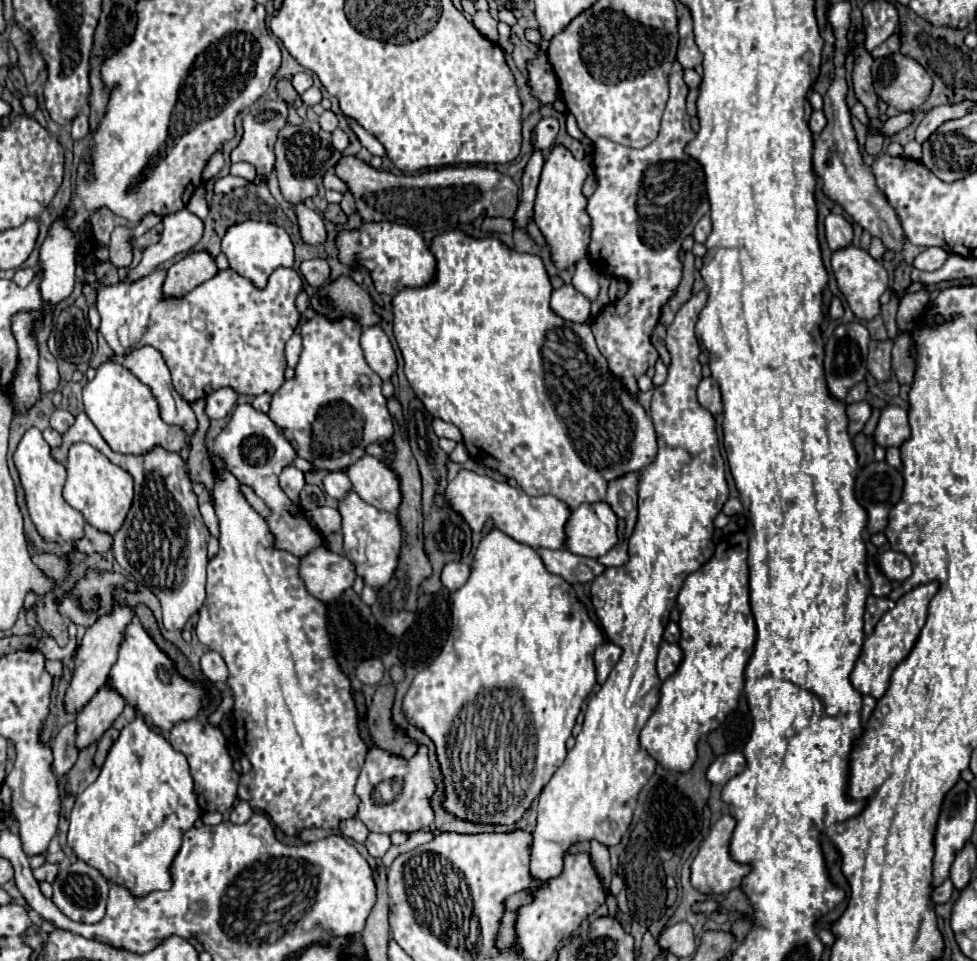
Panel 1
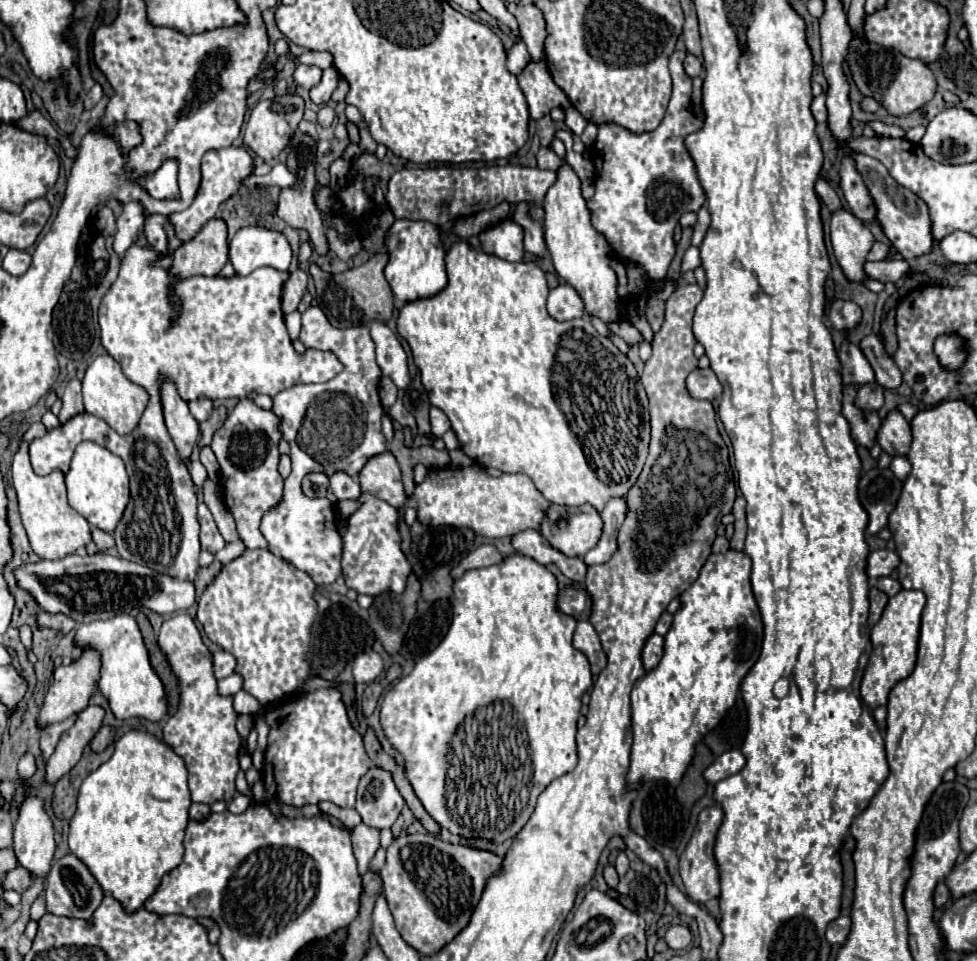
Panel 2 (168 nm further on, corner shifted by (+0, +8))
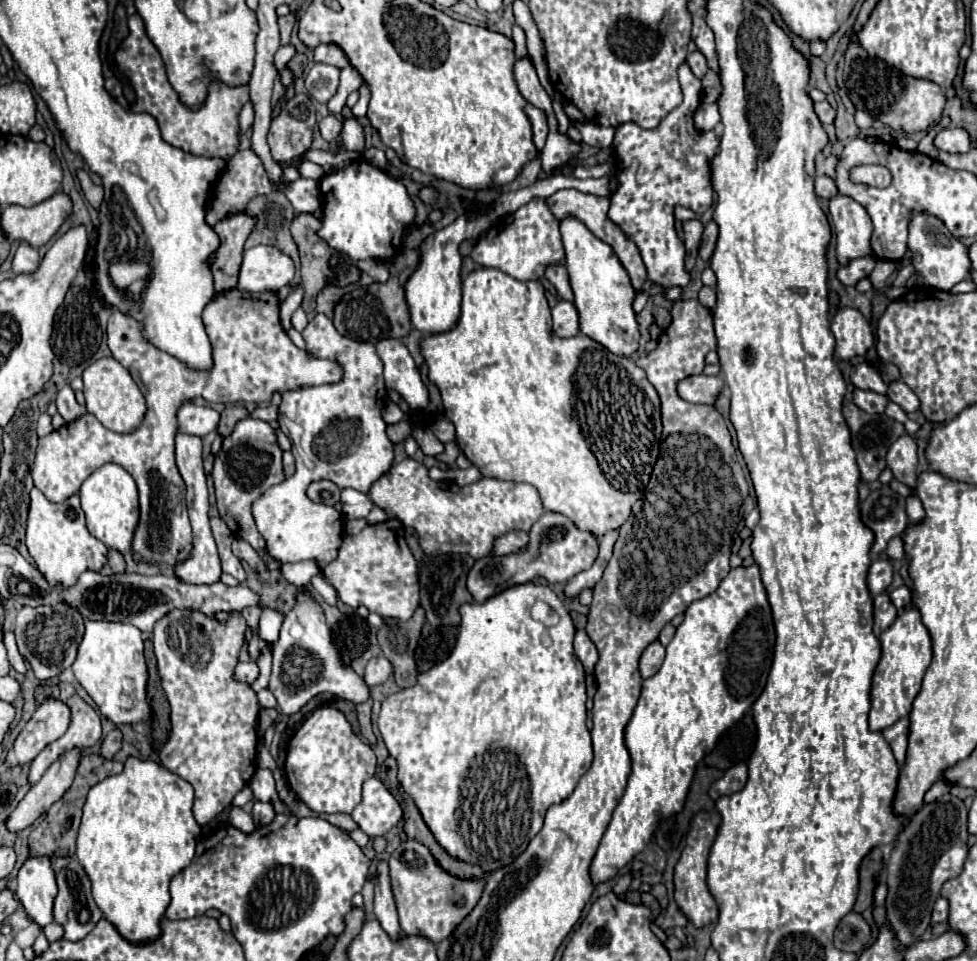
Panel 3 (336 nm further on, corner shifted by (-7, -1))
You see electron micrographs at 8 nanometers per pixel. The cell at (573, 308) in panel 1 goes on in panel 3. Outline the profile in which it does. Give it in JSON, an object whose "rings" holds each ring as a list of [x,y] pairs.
{"rings":[[[559,301],[551,313],[553,313],[553,331],[557,337],[575,337],[579,333],[579,315],[573,303]]]}

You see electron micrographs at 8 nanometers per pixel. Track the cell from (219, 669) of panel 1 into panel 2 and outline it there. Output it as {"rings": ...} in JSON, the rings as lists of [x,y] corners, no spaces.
{"rings":[[[218,650],[212,654],[212,662],[214,662],[214,676],[220,680],[220,678],[226,678],[234,672],[234,666],[236,666],[236,658],[232,658],[232,654],[224,652],[224,650]]]}

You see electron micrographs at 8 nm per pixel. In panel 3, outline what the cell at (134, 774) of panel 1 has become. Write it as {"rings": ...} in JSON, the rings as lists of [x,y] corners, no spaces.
{"rings":[[[129,757],[125,761],[123,773],[103,779],[87,795],[87,801],[85,801],[85,807],[83,807],[83,819],[81,819],[81,827],[79,827],[79,837],[77,837],[77,859],[83,865],[85,873],[89,875],[91,883],[93,883],[93,899],[95,899],[97,907],[103,911],[103,917],[107,921],[111,921],[113,927],[119,931],[119,935],[129,943],[135,943],[135,945],[151,943],[161,935],[161,919],[163,919],[165,909],[169,907],[169,901],[171,901],[171,897],[169,897],[169,881],[191,863],[191,859],[195,855],[195,847],[197,847],[197,837],[201,833],[201,827],[199,827],[199,823],[195,821],[195,817],[191,813],[191,807],[193,807],[193,787],[187,781],[183,781],[179,775],[167,771],[159,763],[141,761],[137,757]]]}

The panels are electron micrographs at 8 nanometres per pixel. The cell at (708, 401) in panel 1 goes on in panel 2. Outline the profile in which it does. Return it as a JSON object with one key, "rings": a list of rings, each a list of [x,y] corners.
{"rings":[[[696,368],[696,370],[692,370],[688,380],[686,380],[686,386],[688,386],[688,392],[694,398],[698,398],[698,400],[712,402],[718,396],[722,396],[722,384],[718,382],[716,374],[710,368],[706,368],[706,370]]]}

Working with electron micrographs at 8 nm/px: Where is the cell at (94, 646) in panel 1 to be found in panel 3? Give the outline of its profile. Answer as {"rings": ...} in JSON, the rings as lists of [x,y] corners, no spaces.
{"rings":[[[47,699],[17,735],[13,747],[7,751],[5,765],[19,767],[35,759],[47,743],[53,743],[59,735],[63,735],[63,731],[67,731],[69,721],[71,713],[67,711],[67,705],[57,699]]]}

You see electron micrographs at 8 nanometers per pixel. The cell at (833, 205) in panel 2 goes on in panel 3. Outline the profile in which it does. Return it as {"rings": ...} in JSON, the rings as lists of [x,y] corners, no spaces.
{"rings":[[[817,175],[815,177],[815,193],[825,197],[825,199],[831,199],[833,195],[837,195],[837,185],[831,177],[827,175]]]}

